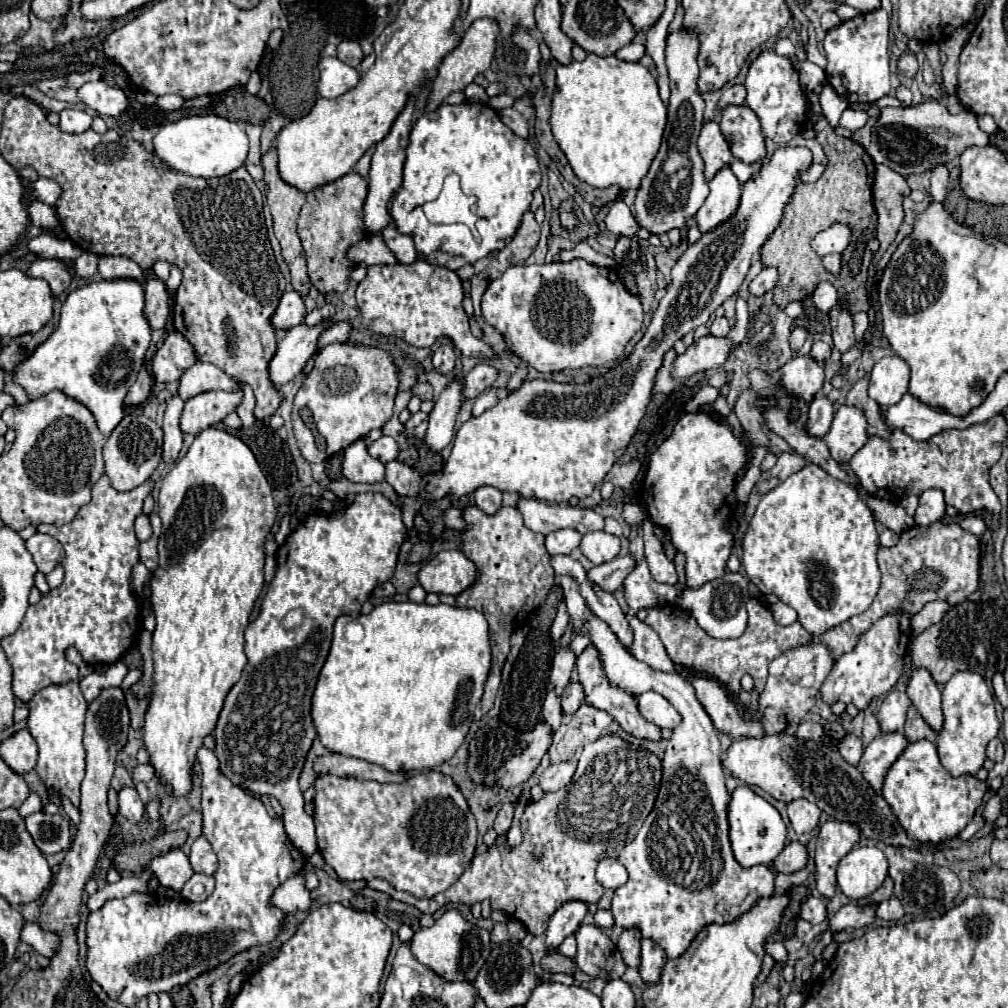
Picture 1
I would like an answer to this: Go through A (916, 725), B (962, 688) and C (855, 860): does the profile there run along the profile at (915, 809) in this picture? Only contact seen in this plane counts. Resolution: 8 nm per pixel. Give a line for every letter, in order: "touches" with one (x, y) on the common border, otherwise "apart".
A: touches (922, 739)
B: touches (947, 769)
C: apart

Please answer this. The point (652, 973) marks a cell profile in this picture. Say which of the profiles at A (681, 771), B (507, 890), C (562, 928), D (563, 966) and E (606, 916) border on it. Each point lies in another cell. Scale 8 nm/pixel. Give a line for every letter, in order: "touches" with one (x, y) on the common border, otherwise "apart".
A: touches (658, 944)
B: apart
C: apart
D: apart
E: apart

